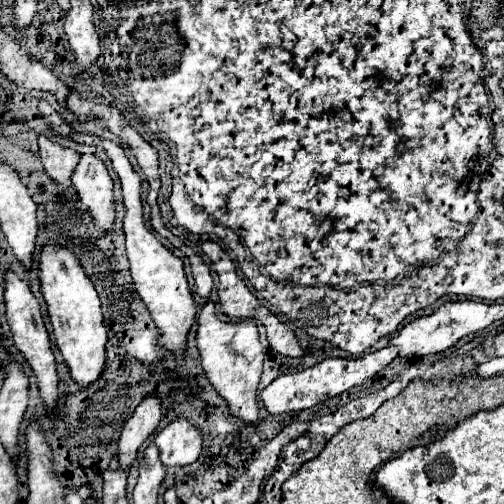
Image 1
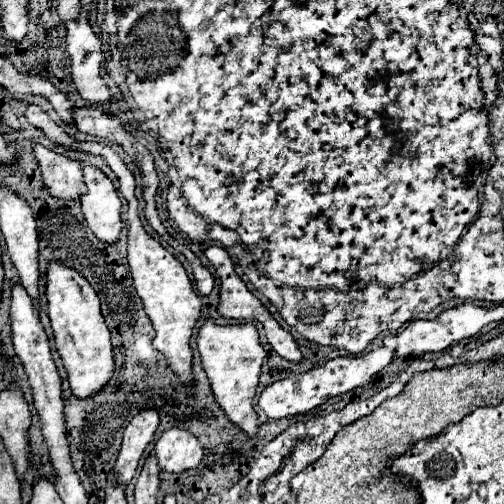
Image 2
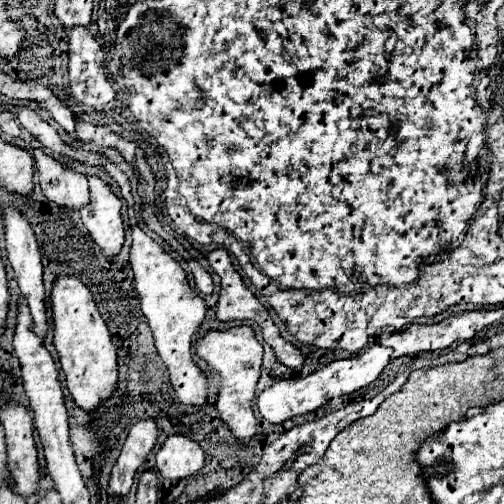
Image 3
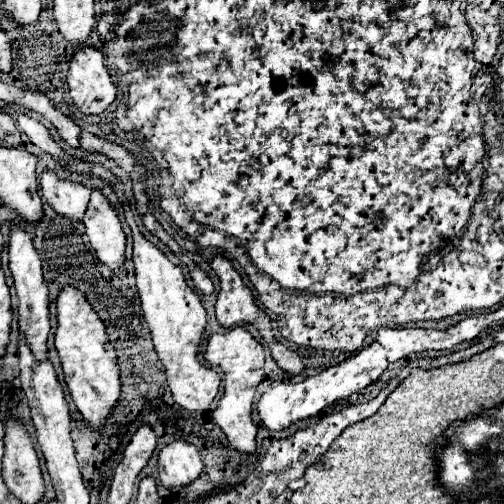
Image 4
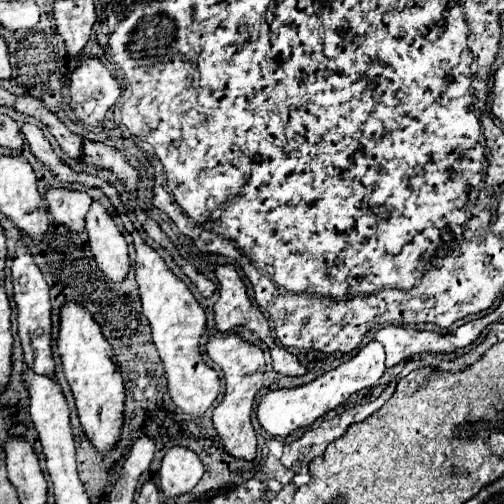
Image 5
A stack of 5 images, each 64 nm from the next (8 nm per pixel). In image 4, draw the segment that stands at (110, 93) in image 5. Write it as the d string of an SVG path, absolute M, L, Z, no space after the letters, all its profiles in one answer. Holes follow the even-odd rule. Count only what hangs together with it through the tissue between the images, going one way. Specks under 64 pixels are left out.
M78 46L68 70L68 86L74 106L84 114L100 114L116 98L116 86L104 66L104 54L96 46Z

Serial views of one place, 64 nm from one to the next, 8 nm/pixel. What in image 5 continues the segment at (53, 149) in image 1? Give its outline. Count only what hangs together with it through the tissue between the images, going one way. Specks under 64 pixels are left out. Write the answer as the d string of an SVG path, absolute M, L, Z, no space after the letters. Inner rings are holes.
M46 186L44 198L46 198L48 208L50 208L52 216L56 218L56 222L60 222L76 232L84 230L84 216L92 202L92 198L86 192Z

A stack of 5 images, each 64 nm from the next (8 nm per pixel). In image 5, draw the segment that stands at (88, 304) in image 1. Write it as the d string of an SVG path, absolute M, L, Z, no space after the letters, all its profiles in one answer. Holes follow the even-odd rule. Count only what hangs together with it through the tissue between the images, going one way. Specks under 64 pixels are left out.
M64 302L60 310L60 332L58 332L58 352L62 358L62 368L70 390L76 400L78 416L84 432L92 440L98 452L108 452L114 448L120 436L122 410L124 410L124 384L120 370L116 366L116 356L112 346L102 334L100 324L92 314L78 306L76 302Z

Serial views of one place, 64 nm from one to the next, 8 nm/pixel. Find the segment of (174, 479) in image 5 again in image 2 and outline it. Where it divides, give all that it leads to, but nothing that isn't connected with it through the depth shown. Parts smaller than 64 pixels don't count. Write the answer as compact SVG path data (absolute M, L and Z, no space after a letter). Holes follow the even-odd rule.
M168 428L154 444L156 458L166 472L184 472L196 468L202 460L202 444L198 438L184 428Z

